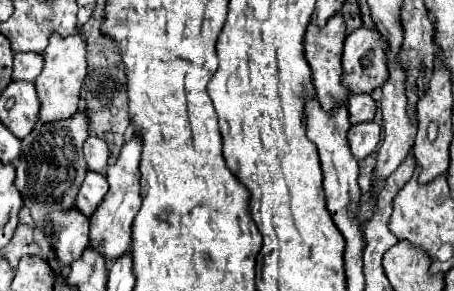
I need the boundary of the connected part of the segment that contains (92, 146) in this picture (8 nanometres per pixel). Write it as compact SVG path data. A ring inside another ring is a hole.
M90 135L90 137L84 141L82 151L84 151L84 159L86 159L86 163L88 163L88 167L90 167L92 171L102 171L102 169L106 169L110 153L108 153L108 145L106 145L100 137Z

